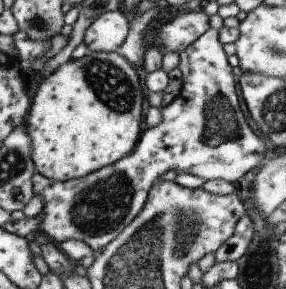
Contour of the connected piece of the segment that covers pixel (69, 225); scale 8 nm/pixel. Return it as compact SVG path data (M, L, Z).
M211 28L181 52L181 63L178 68L182 72L182 88L178 96L162 109L162 121L156 127L144 131L140 144L128 158L71 181L55 181L36 172L33 176L33 189L35 195L43 199L38 229L40 234L46 234L54 242L62 242L69 238L82 240L96 254L106 249L127 226L132 224L145 207L151 188L168 170L175 170L177 174L189 172L207 181L224 179L236 184L242 176L254 170L260 160L264 160L266 142L260 140L258 134L248 126L242 108L238 108L238 84L234 78L232 65L228 62L224 43L220 40L220 33L221 29Z

